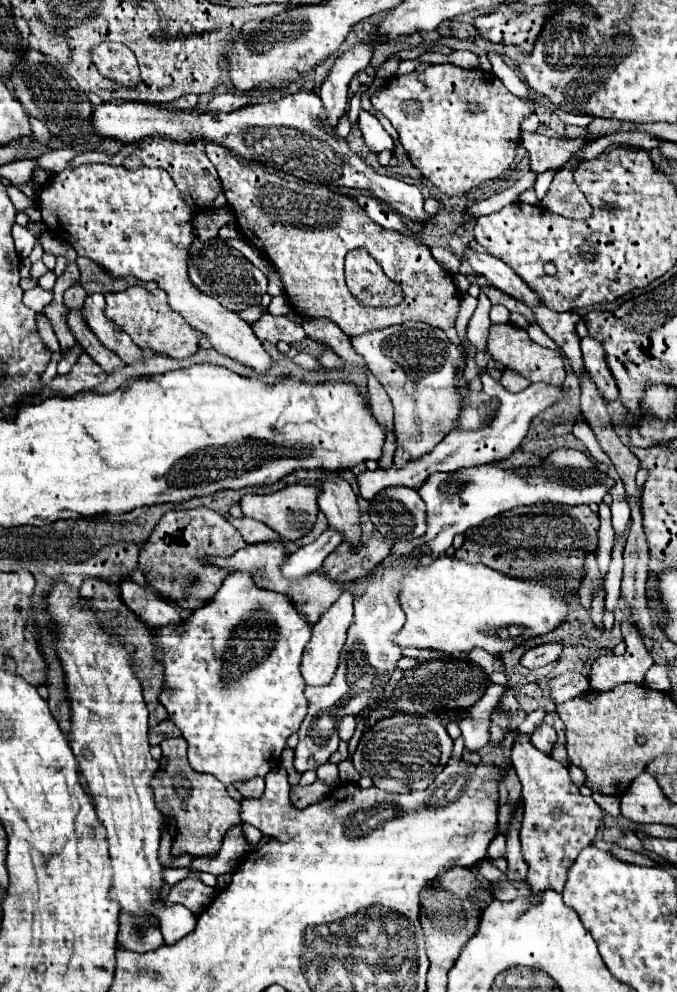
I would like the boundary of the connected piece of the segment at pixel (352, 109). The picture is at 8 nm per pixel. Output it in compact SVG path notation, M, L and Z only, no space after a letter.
M361 85L359 92L350 98L349 111L347 113L352 125L358 120L361 110L361 94L368 88L369 87L366 87L366 85Z

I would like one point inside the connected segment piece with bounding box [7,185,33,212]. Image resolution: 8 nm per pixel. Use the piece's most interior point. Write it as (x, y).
(21, 202)

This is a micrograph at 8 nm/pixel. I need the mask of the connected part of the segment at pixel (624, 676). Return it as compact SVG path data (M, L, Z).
M622 617L620 625L622 625L622 635L626 639L626 653L618 655L618 659L610 659L610 655L598 657L592 663L590 687L594 691L608 691L622 683L644 685L644 675L654 663L652 659L648 659L648 651L646 657L642 655L644 643L642 635L634 627L634 621L630 617Z

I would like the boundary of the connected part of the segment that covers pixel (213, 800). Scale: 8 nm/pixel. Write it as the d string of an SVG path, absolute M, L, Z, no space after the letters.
M170 737L160 743L162 755L166 755L168 765L160 769L154 777L154 797L158 797L158 805L162 805L162 813L166 817L174 817L178 825L176 849L186 851L198 857L216 855L222 847L222 841L228 829L242 825L240 819L240 803L228 797L226 787L210 773L198 773L190 769L186 761L186 739Z

